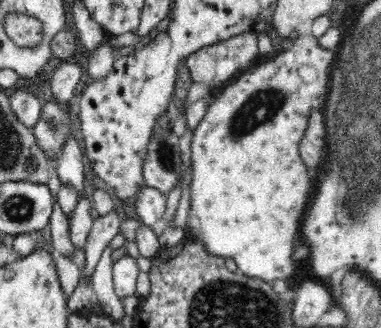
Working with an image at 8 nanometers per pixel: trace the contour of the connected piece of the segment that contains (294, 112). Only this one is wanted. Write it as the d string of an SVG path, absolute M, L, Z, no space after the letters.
M313 34L300 35L297 41L289 41L284 50L268 59L255 63L254 66L226 85L220 97L210 104L209 110L193 131L190 144L192 166L190 211L187 222L188 232L192 232L192 235L189 240L202 243L206 247L208 255L221 257L222 259L231 258L238 266L237 272L243 273L250 278L262 278L264 282L272 282L273 280L290 278L298 270L298 262L292 260L292 252L294 252L294 244L296 244L298 234L300 234L302 212L304 212L304 208L306 208L306 204L308 204L308 200L310 200L310 196L314 192L308 168L304 166L304 162L302 162L302 158L298 154L298 142L302 140L302 134L306 130L310 108L318 108L320 110L324 106L324 100L326 100L326 94L329 91L329 78L332 75L331 66L335 61L338 49L339 45L334 50L320 47L318 38Z

